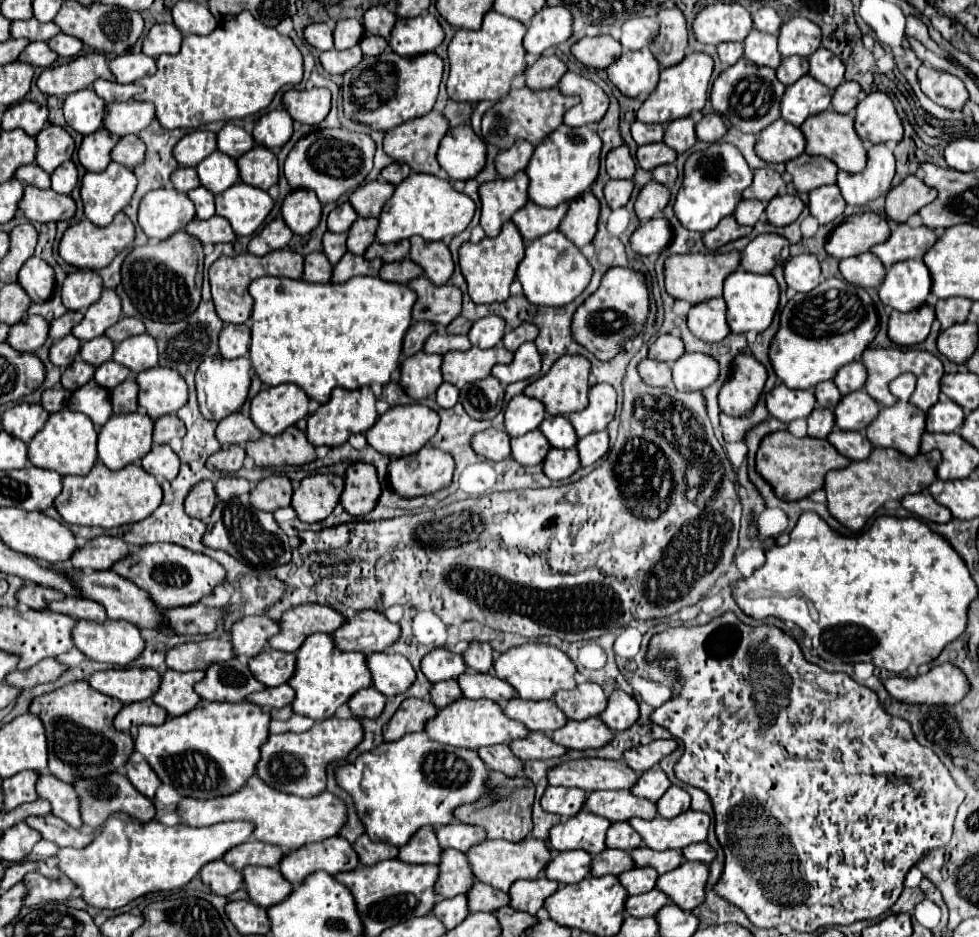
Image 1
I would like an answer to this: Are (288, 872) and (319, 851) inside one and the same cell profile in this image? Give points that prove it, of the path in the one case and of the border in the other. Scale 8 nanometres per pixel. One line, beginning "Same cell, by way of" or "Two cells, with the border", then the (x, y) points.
Same cell, by way of (303, 861)

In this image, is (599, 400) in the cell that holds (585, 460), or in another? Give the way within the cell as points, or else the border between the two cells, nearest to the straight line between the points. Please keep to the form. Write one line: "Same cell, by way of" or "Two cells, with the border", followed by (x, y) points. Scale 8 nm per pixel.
Two cells, with the border (579, 439), (584, 438), (584, 436), (587, 436), (588, 434), (593, 434), (596, 432), (607, 430)

